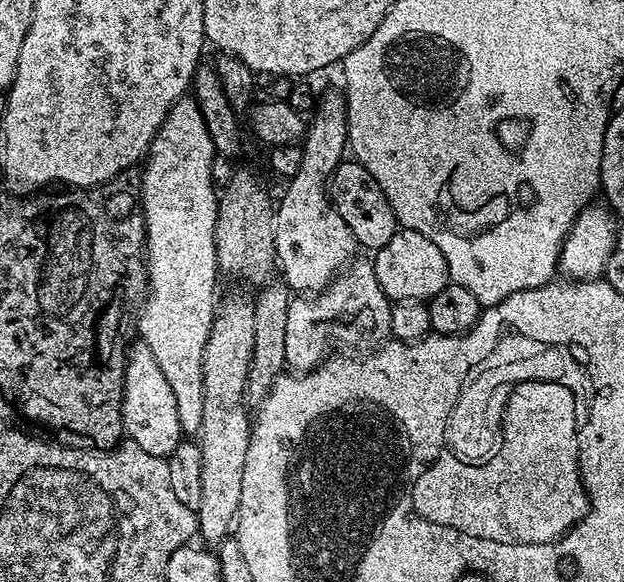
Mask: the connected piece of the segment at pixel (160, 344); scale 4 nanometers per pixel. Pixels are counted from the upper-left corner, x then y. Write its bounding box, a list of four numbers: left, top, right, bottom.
[137,96,220,435]

